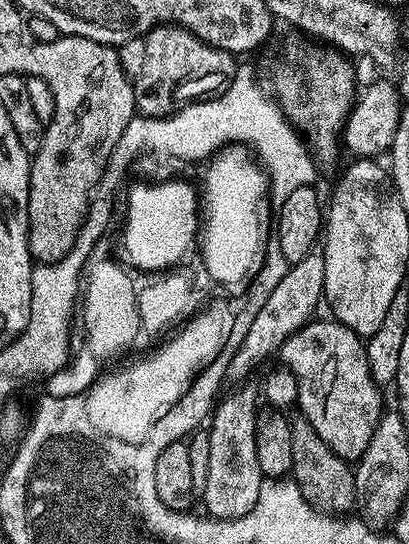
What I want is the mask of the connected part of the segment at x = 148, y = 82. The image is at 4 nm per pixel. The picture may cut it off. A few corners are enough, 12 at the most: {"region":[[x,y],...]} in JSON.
{"region":[[162,24],[119,47],[136,113],[164,118],[238,59]]}

